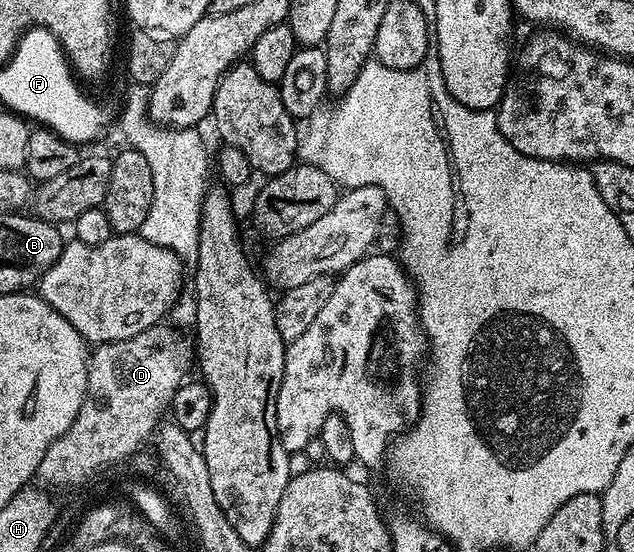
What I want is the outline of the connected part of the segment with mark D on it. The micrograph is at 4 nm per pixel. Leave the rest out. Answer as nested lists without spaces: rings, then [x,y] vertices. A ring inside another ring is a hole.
[[[158,323],[131,339],[98,344],[90,352],[87,393],[79,407],[79,415],[75,415],[75,423],[47,447],[39,463],[36,480],[42,481],[42,486],[69,489],[72,485],[81,485],[100,469],[124,457],[132,458],[138,452],[136,449],[154,436],[159,425],[157,420],[166,416],[172,397],[187,381],[189,365],[191,369],[195,361],[190,338],[188,341],[185,337],[177,337],[178,330],[170,328]]]

